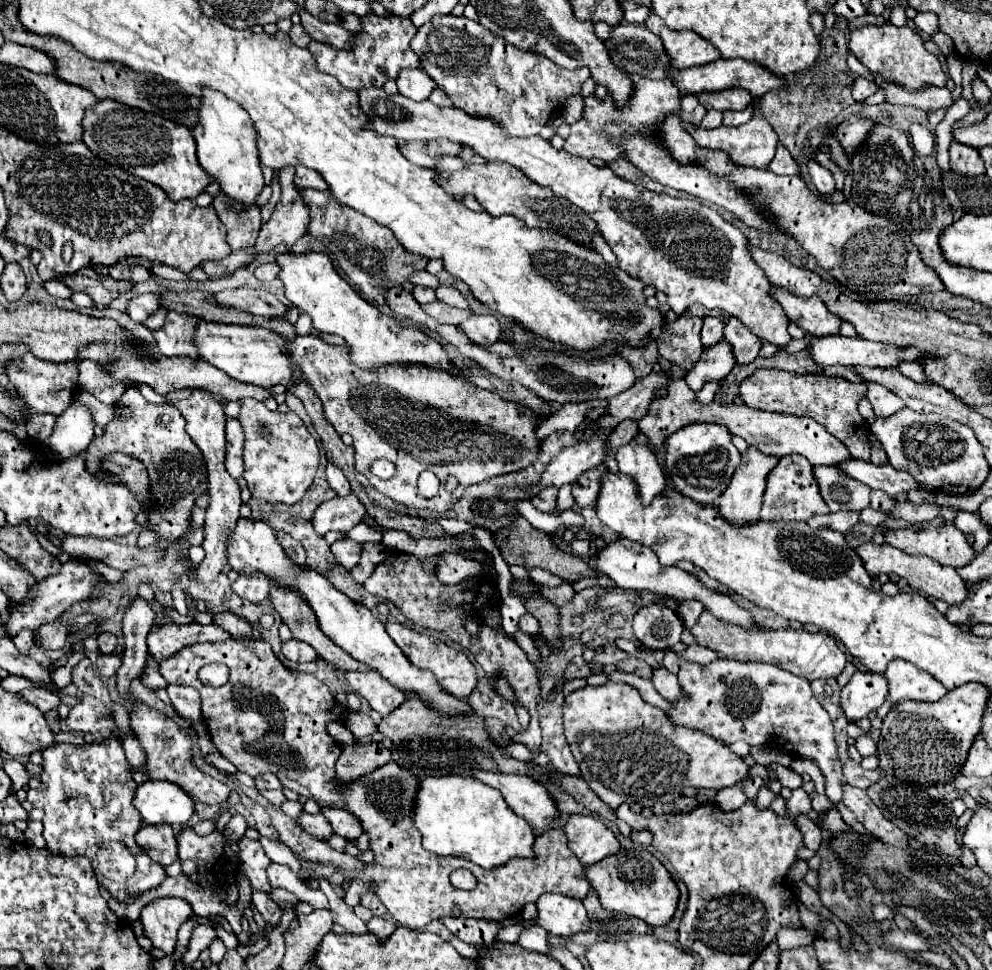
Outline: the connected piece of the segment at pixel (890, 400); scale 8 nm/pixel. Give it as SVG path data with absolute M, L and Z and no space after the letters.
M869 384L866 396L877 417L887 417L905 407L905 403L880 384Z

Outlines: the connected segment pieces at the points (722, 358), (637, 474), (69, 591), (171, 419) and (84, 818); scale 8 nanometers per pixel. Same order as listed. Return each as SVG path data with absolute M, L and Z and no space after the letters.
M721 342L715 344L711 348L707 348L699 362L693 366L693 370L685 376L685 382L689 384L689 388L693 392L699 392L707 382L711 380L721 380L725 378L733 366L735 366L735 358L731 352L731 344L729 342Z
M635 442L625 444L617 450L615 458L619 462L619 470L633 478L641 504L653 502L653 498L663 492L665 476L649 446L639 446Z
M67 562L61 566L59 574L47 576L45 580L37 582L37 596L33 596L33 600L29 600L29 604L17 604L15 600L9 600L9 620L3 624L3 632L13 638L17 632L21 630L37 630L41 624L45 624L45 620L57 620L57 616L61 616L61 612L65 608L69 608L73 602L79 600L87 600L93 584L97 580L97 572L91 570L85 564L77 564L77 562Z
M127 388L121 400L115 404L115 418L105 428L101 438L95 438L87 448L85 462L91 474L101 476L105 482L117 482L111 476L103 476L99 462L109 452L125 452L139 458L151 476L151 492L155 508L149 512L149 522L159 532L161 540L157 546L163 550L171 540L177 540L187 532L189 516L199 494L207 490L207 472L201 450L195 446L191 436L185 432L185 418L171 404L151 404L147 402L137 388Z
M109 736L99 744L51 744L49 748L41 750L43 764L39 774L39 788L27 790L27 800L33 804L33 808L41 808L45 812L43 818L43 838L47 842L47 848L65 858L73 856L85 856L97 866L97 850L107 840L119 840L123 842L131 854L137 860L137 868L129 882L121 886L121 890L109 890L113 898L127 900L137 898L143 892L157 888L165 878L165 866L149 860L141 848L137 848L135 840L125 840L129 836L129 824L137 824L133 832L141 828L141 816L131 806L131 798L135 794L137 784L129 776L129 764L123 752L123 744L117 736Z

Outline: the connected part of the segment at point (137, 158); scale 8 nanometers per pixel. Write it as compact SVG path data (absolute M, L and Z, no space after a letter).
M109 98L99 100L97 106L85 112L81 140L103 162L119 166L137 178L157 184L175 202L195 198L211 182L211 176L203 172L203 168L197 162L195 140L185 126L165 120L151 112L129 108Z

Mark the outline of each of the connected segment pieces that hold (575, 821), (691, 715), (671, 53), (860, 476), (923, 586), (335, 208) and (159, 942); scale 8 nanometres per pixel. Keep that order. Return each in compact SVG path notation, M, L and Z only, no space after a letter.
M581 814L569 816L565 824L565 834L571 852L581 860L583 866L597 864L603 858L617 854L621 848L613 830L607 828L595 816L581 816Z
M679 656L677 678L683 690L689 694L689 700L673 702L669 718L675 724L701 730L729 744L739 740L745 740L751 746L775 742L791 754L811 758L827 778L827 798L831 802L841 800L841 784L845 778L837 758L833 724L823 706L813 698L805 678L763 662L739 662L723 658L701 666L687 662L683 656Z
M649 14L645 26L663 40L669 64L673 64L675 68L703 66L719 58L717 48L713 48L705 38L697 36L691 30L671 30L657 18L657 14Z
M849 458L835 466L847 476L853 476L853 480L867 484L871 490L883 490L889 496L897 496L899 492L909 492L911 488L919 488L917 482L907 472L895 470L891 464L875 466L873 462Z
M867 542L863 546L857 548L857 554L861 556L861 560L865 562L865 568L877 576L881 572L885 574L897 574L901 578L905 578L909 582L909 586L913 586L915 590L919 590L921 594L927 594L927 596L935 596L935 598L941 598L945 600L947 604L961 604L967 596L967 586L965 582L959 578L957 570L955 568L947 568L947 566L941 566L937 560L929 558L929 556L909 556L905 552L901 552L899 548L893 548L889 544L883 544L883 546L877 546L873 542Z
M301 190L303 200L311 206L311 224L309 234L317 238L329 254L335 256L343 272L349 276L353 288L371 304L387 306L385 292L389 288L399 288L403 282L411 278L411 274L425 270L427 258L417 256L405 250L389 232L389 228L379 226L375 220L361 216L361 212L353 212L353 208L345 208L345 204L337 204L333 200L333 192L329 190Z
M159 898L151 900L141 910L141 924L151 944L165 954L171 954L177 946L177 932L183 922L193 916L191 906L183 898Z

